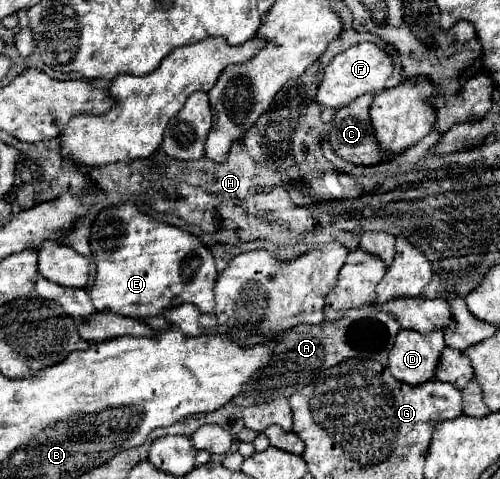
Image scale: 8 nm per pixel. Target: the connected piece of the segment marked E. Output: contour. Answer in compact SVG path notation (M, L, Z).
M136 203L106 207L96 215L92 221L90 251L96 263L96 277L90 287L96 311L152 317L182 303L192 303L204 313L212 313L216 307L212 289L218 271L210 247L180 227L152 223Z

